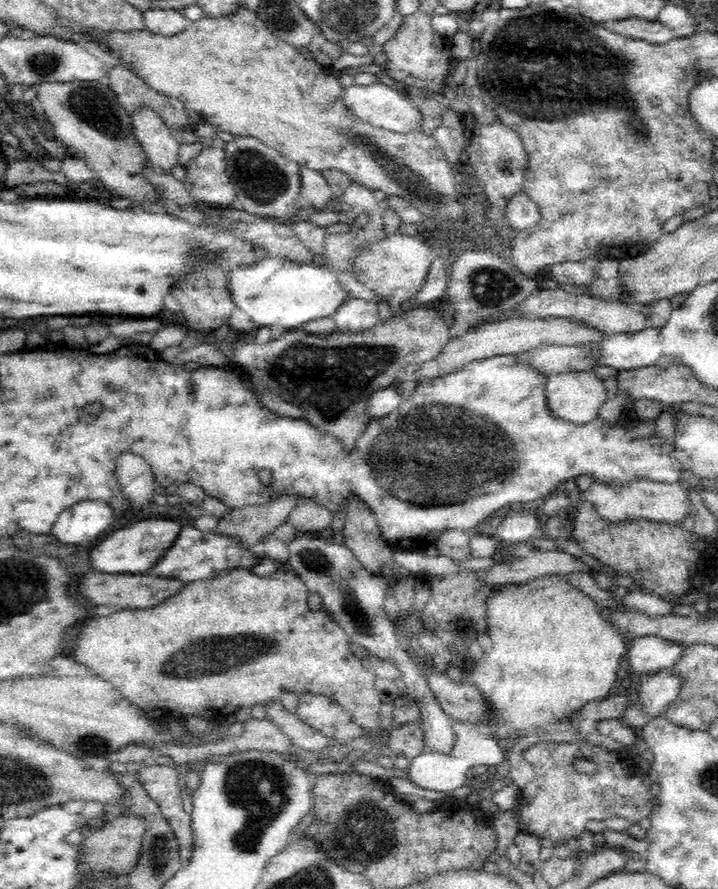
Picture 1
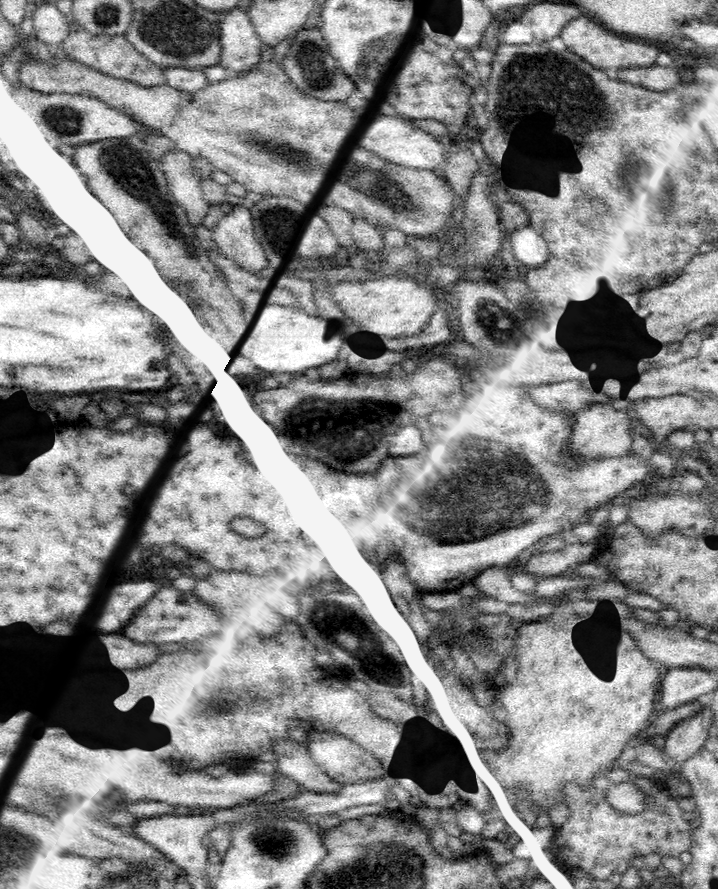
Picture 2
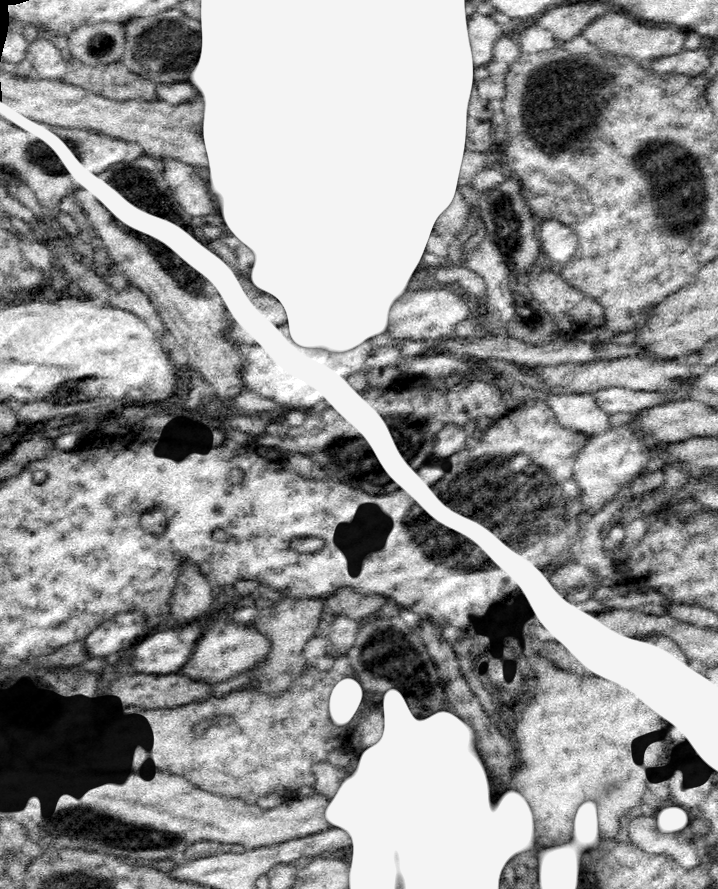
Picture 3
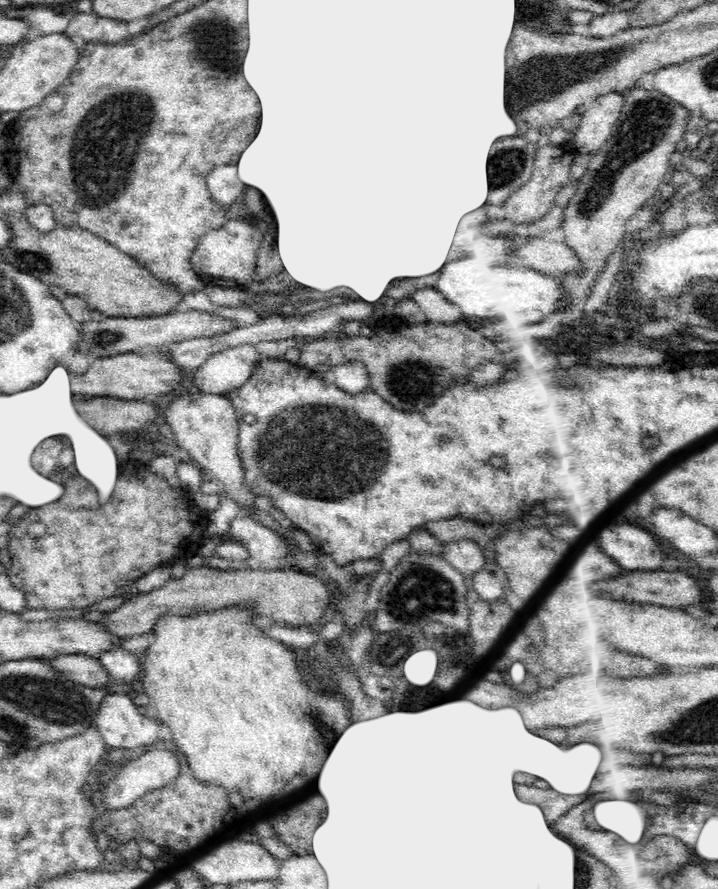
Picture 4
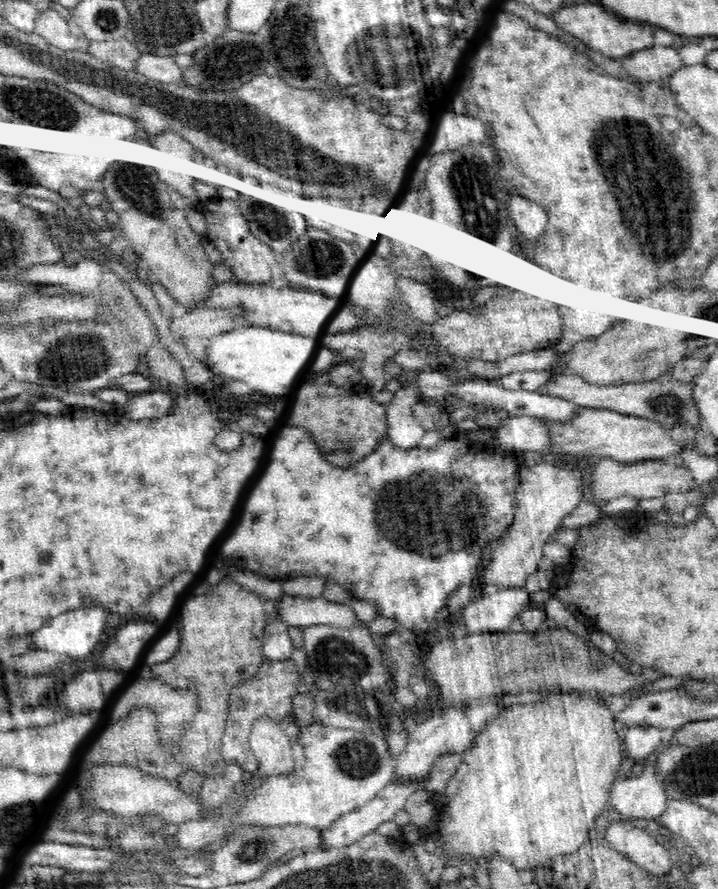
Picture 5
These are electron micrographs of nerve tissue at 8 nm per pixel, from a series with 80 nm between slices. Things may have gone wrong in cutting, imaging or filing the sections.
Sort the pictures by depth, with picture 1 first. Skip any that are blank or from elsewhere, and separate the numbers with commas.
1, 2, 3, 4, 5

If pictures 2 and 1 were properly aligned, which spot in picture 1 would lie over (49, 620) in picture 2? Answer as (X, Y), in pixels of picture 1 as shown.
(13, 537)

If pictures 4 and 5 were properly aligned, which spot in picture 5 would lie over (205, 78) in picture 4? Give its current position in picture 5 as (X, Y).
(544, 110)

